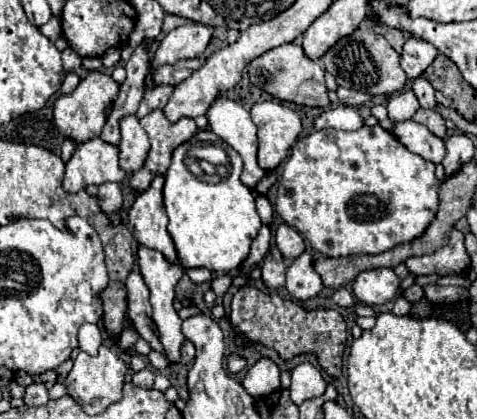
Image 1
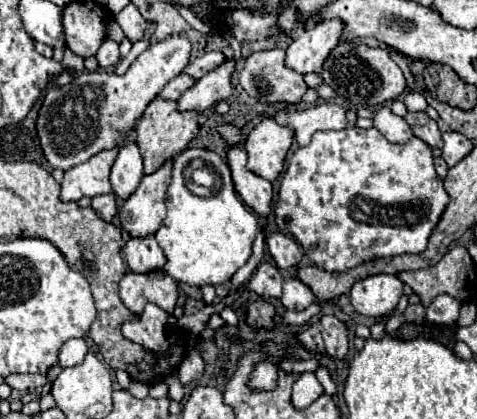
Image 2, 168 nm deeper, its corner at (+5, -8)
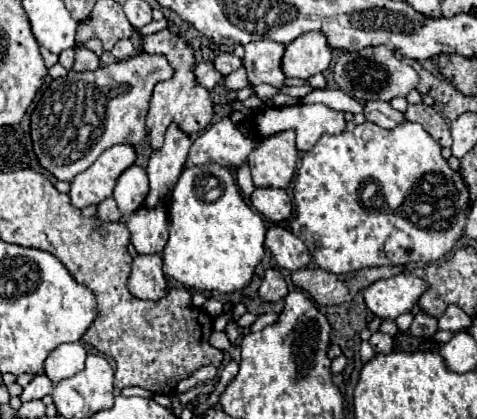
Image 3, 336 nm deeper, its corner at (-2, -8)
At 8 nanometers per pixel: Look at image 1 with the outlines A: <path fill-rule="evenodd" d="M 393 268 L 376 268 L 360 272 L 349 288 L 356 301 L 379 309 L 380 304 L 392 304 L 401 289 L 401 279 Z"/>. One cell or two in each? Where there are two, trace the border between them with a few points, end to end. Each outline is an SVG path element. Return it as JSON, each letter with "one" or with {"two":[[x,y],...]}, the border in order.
{"A":"one"}

